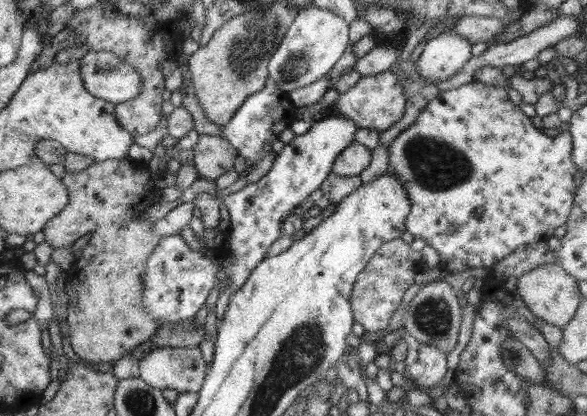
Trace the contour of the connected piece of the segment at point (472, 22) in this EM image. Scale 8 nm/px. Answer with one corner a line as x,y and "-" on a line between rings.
486,16
461,17
449,31
456,31
471,45
477,42
491,42
494,36
504,31
505,24
496,18

